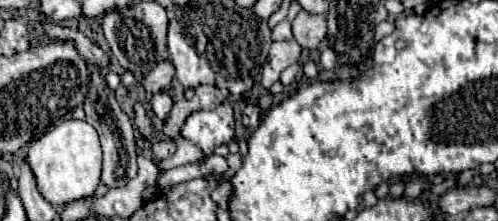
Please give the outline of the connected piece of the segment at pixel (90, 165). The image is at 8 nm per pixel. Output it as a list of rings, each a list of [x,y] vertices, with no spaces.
[[[60,121],[52,125],[40,139],[32,141],[26,163],[30,165],[40,195],[52,205],[68,205],[80,199],[92,197],[94,189],[100,183],[100,167],[102,167],[102,149],[98,141],[96,129],[86,121]]]

